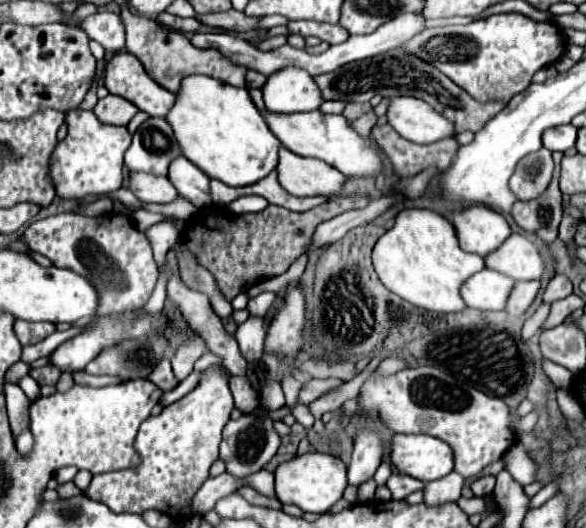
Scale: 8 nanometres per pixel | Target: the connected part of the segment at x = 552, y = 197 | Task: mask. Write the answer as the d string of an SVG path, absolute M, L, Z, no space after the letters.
M554 153L554 177L544 191L544 195L530 201L516 201L512 209L514 221L526 229L536 233L542 241L552 243L558 235L558 225L562 219L562 193L558 189L558 171L560 171L562 153Z

